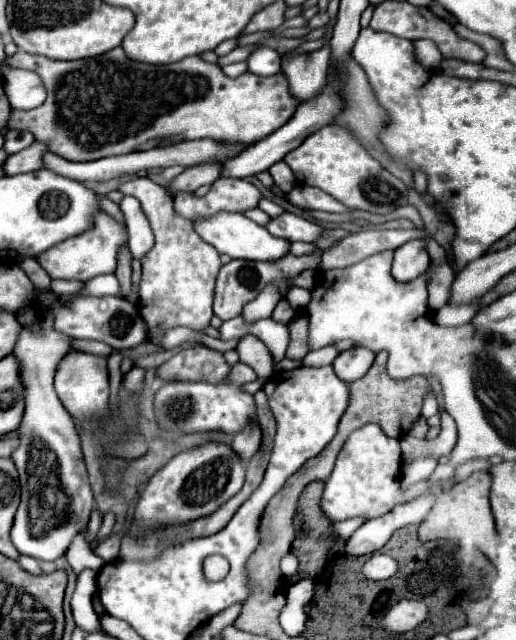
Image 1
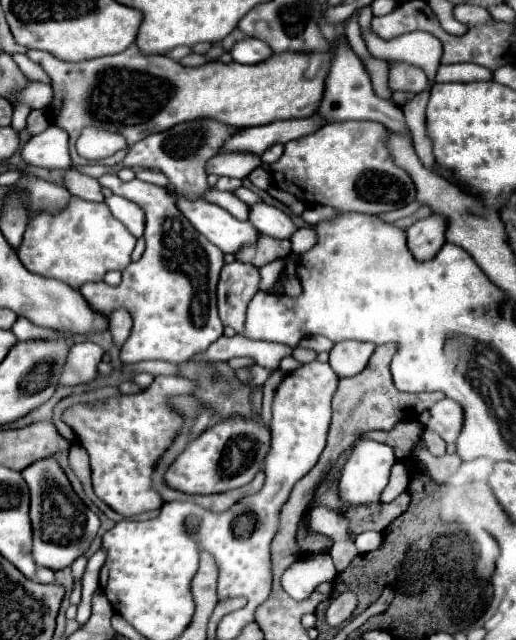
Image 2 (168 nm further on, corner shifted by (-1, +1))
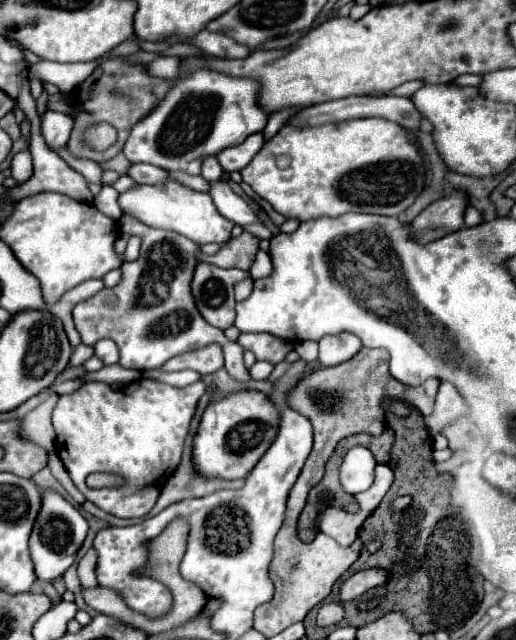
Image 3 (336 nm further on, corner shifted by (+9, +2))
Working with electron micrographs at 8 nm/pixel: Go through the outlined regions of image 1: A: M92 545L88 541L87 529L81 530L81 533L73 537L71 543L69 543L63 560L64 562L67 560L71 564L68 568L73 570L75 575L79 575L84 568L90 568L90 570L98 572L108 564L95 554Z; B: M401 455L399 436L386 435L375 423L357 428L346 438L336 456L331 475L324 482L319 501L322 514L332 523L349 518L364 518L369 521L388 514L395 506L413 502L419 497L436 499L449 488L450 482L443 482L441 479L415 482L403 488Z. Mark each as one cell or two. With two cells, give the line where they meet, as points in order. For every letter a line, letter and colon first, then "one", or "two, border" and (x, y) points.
A: one
B: one

